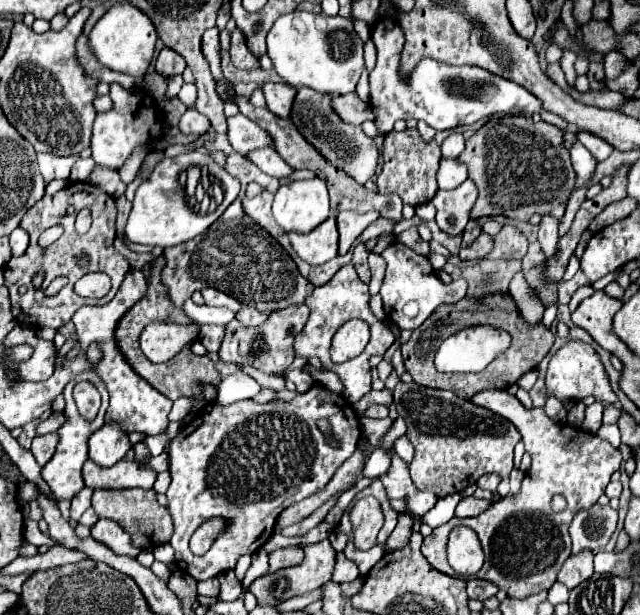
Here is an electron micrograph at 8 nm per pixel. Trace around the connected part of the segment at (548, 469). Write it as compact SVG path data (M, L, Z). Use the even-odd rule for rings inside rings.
M486 389L474 395L474 405L486 407L508 421L520 431L522 441L526 443L526 453L532 457L532 467L528 469L520 491L516 495L508 495L492 503L484 513L472 519L454 517L446 525L440 525L432 531L430 537L422 543L422 555L428 563L446 575L458 575L448 565L446 559L446 541L454 527L464 525L470 527L486 553L486 565L476 575L480 579L488 579L504 589L514 599L526 599L528 595L550 589L556 583L558 571L564 561L570 557L570 535L568 527L572 517L578 511L592 507L598 497L604 493L614 471L620 469L622 457L620 451L614 449L608 441L586 433L578 427L554 423L544 409L526 409L516 397L512 397L504 389ZM554 495L562 495L568 505L564 511L552 511L550 501Z

